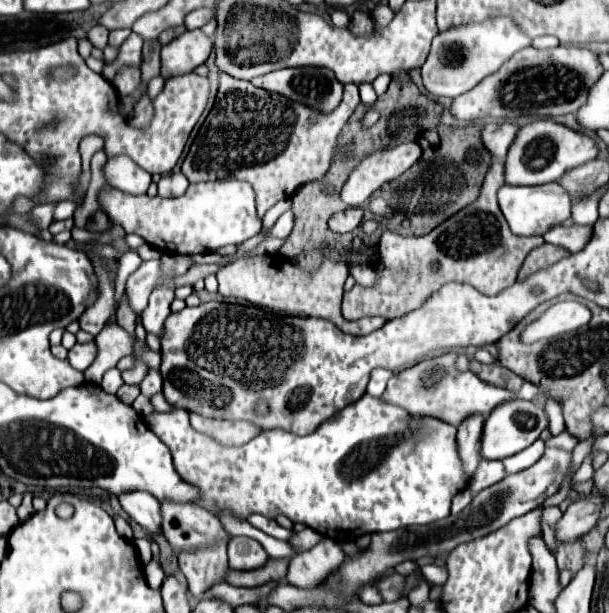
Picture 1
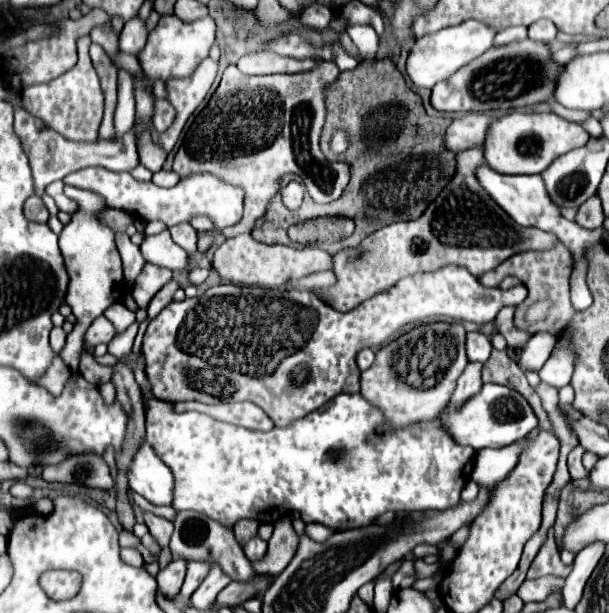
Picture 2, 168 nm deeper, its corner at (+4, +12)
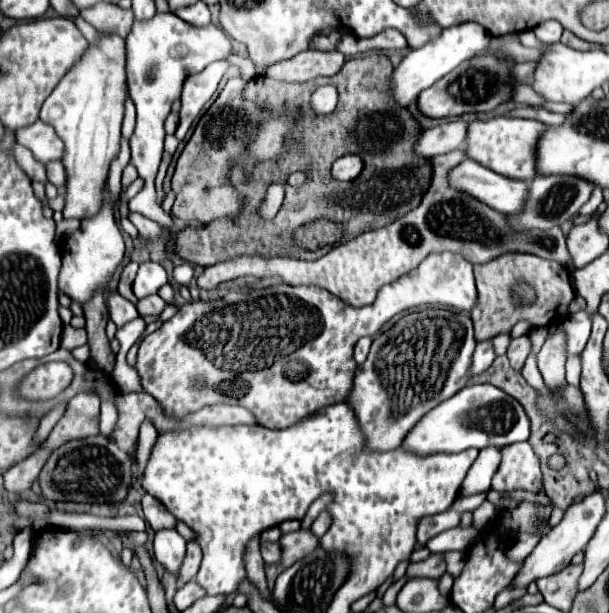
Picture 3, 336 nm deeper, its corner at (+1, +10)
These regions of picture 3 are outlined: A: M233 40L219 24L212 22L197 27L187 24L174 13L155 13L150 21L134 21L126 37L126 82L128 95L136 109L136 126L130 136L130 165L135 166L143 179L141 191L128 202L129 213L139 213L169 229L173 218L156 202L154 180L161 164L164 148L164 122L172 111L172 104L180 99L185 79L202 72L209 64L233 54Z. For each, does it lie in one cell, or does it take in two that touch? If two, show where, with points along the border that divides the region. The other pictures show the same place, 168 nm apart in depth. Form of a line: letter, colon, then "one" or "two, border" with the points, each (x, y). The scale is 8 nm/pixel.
A: one

